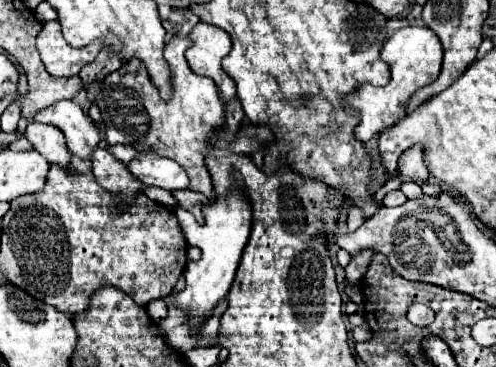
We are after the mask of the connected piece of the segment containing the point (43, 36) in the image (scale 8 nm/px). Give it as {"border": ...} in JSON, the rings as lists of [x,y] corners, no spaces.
{"border":[[[49,21],[43,25],[43,31],[37,39],[37,49],[45,63],[45,69],[57,77],[73,77],[79,75],[81,67],[93,63],[97,53],[101,51],[99,43],[91,43],[91,47],[71,49],[63,39],[61,25],[57,21]]]}

